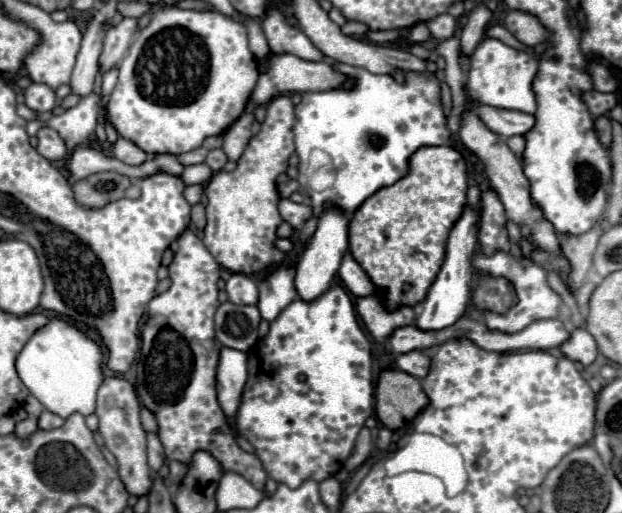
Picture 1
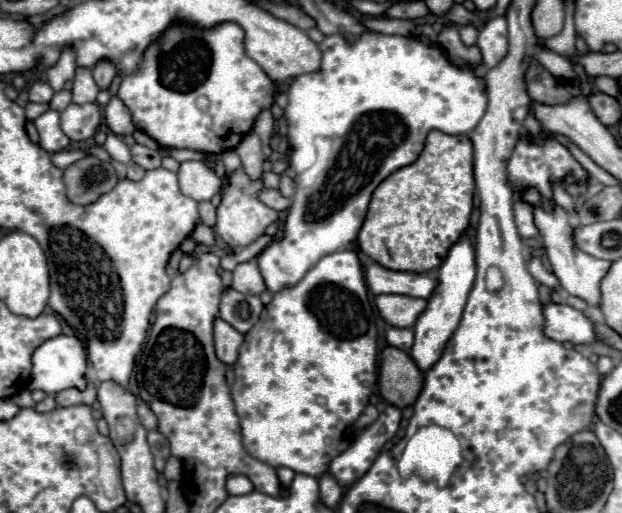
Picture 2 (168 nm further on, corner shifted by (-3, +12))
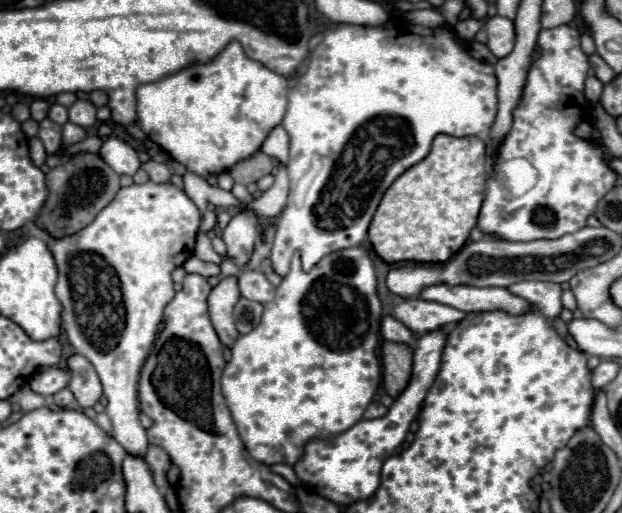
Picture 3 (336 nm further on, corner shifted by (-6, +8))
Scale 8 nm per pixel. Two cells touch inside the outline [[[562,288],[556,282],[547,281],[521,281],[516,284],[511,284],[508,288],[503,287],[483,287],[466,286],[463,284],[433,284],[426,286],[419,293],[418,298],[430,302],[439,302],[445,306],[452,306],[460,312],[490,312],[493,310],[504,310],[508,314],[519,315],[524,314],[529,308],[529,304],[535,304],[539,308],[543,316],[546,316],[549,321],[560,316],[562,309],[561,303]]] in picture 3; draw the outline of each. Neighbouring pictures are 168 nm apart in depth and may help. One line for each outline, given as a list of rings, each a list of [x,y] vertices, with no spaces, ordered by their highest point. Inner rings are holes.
[[[521,281],[511,284],[508,289],[516,296],[524,298],[526,302],[535,304],[549,321],[560,316],[562,309],[564,309],[561,303],[562,288],[556,282]]]
[[[433,284],[426,286],[418,298],[452,306],[460,312],[490,312],[504,310],[508,314],[524,314],[530,302],[511,293],[508,288],[466,286],[463,284]]]

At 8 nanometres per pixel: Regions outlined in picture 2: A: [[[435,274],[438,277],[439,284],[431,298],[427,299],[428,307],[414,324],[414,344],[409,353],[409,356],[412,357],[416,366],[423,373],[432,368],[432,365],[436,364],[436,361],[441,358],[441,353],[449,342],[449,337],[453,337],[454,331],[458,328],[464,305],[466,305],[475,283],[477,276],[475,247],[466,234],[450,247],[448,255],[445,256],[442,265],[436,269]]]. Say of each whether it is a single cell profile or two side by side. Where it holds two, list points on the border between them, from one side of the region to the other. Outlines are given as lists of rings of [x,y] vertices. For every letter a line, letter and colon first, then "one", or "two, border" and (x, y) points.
A: one

